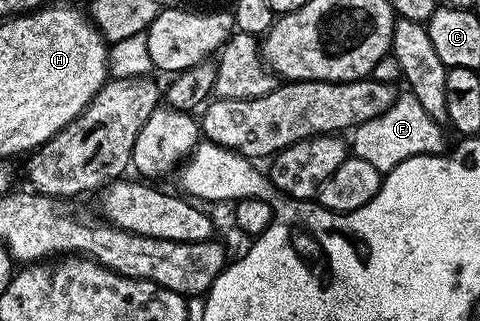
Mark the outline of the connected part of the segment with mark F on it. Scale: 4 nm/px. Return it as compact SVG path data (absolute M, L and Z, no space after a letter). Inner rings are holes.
M409 92L401 93L393 106L379 115L356 126L350 136L350 150L353 157L366 160L382 174L387 174L406 158L416 156L441 155L444 145L443 127L434 122L430 114L419 105Z

